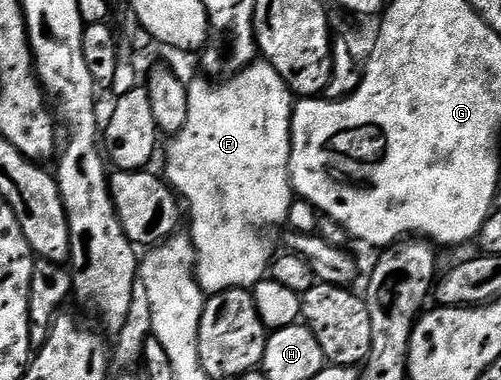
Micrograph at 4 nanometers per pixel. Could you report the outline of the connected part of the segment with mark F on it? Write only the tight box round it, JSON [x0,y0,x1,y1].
[165,59,296,295]

